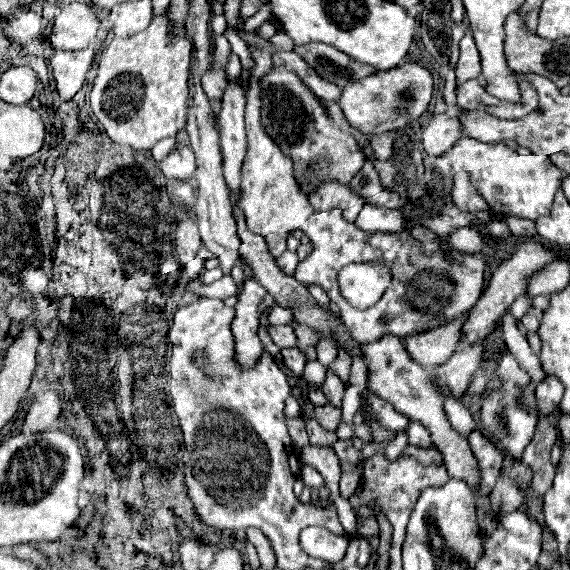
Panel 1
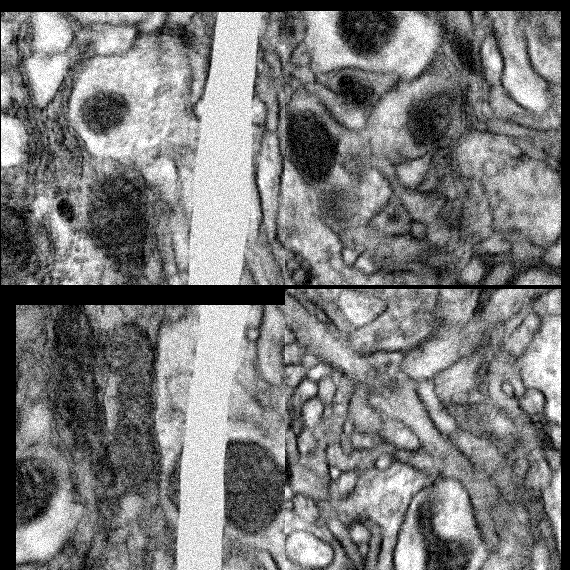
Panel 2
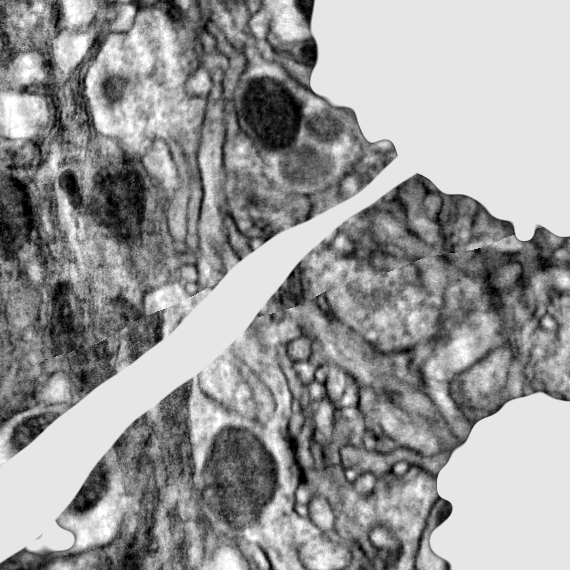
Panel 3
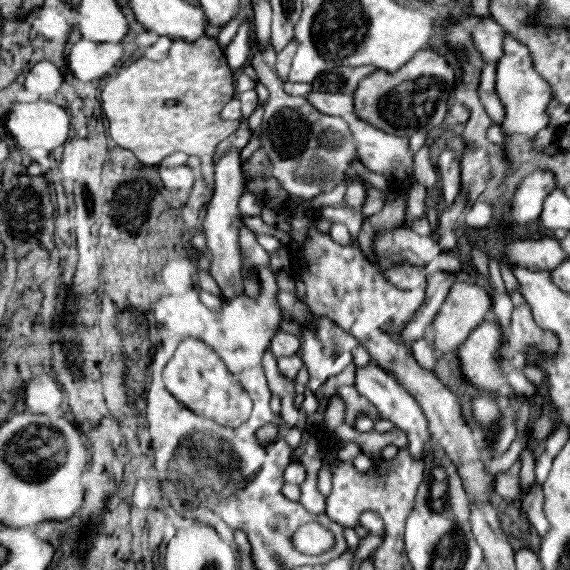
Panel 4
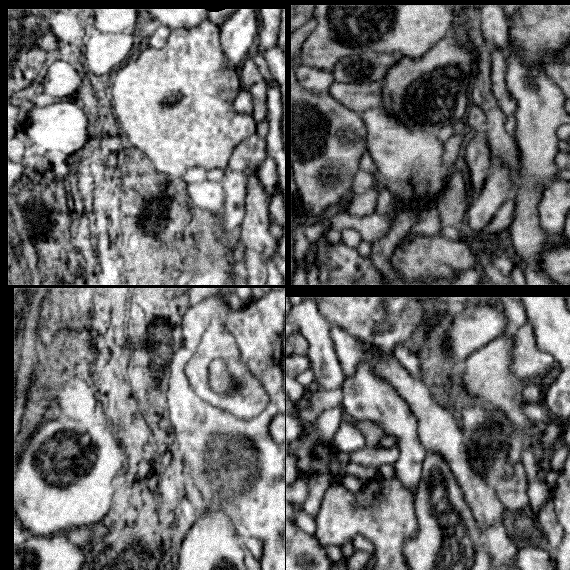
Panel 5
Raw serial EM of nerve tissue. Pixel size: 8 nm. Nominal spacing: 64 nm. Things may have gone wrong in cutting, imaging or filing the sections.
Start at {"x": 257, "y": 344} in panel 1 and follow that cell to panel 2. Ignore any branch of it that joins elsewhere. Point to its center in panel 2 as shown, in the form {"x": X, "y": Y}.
{"x": 276, "y": 327}

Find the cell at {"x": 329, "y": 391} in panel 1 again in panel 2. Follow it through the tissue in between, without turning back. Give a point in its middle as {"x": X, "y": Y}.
{"x": 327, "y": 388}

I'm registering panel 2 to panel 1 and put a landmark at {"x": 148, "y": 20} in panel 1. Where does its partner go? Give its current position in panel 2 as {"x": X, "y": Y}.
{"x": 133, "y": 44}

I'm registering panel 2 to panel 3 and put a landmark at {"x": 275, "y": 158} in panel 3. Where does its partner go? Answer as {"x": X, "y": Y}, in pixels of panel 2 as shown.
{"x": 314, "y": 193}

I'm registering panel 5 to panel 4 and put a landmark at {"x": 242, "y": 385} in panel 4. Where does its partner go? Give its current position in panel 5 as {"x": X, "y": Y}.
{"x": 257, "y": 375}

